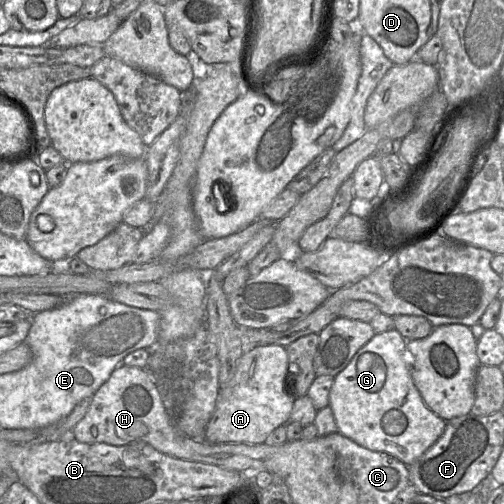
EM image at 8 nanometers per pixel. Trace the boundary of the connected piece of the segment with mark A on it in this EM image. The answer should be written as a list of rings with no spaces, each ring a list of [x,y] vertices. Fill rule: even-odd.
[[[247,347],[233,378],[219,389],[215,410],[204,431],[204,441],[211,444],[262,444],[275,429],[290,422],[294,400],[289,388],[286,347]]]

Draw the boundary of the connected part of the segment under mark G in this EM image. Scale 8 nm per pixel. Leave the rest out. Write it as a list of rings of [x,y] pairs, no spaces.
[[[396,330],[375,334],[360,348],[349,364],[334,377],[329,393],[338,433],[375,452],[385,452],[405,465],[411,465],[442,435],[446,421],[424,403],[411,377],[406,340]]]

